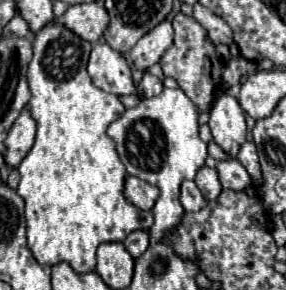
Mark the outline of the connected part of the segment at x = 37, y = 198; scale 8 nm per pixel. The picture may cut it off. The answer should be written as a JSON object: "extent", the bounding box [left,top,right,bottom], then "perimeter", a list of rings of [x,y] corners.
{"extent":[17,22,153,274],"perimeter":[[[53,22],[43,26],[33,42],[33,60],[29,62],[27,80],[31,100],[27,104],[33,120],[37,122],[37,138],[25,160],[19,164],[21,182],[17,194],[25,200],[27,240],[29,250],[43,266],[69,262],[79,274],[95,270],[95,252],[103,242],[123,242],[135,230],[147,230],[153,224],[153,214],[143,212],[123,198],[125,166],[121,164],[115,142],[107,138],[107,126],[115,122],[125,110],[119,96],[99,90],[87,74],[87,58],[93,44],[79,38],[67,26]]]}

